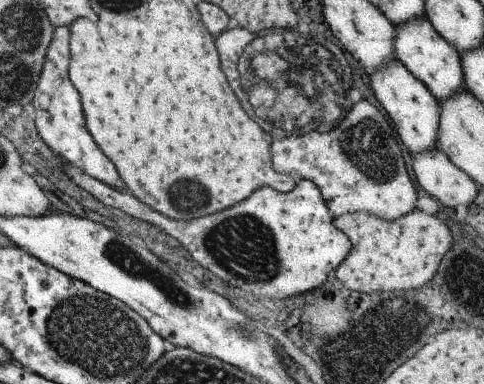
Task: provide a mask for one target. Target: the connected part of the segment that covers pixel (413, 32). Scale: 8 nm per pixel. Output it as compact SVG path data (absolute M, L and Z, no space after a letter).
M425 16L393 25L393 29L392 56L398 59L414 78L423 82L438 102L464 89L460 53L432 28Z

